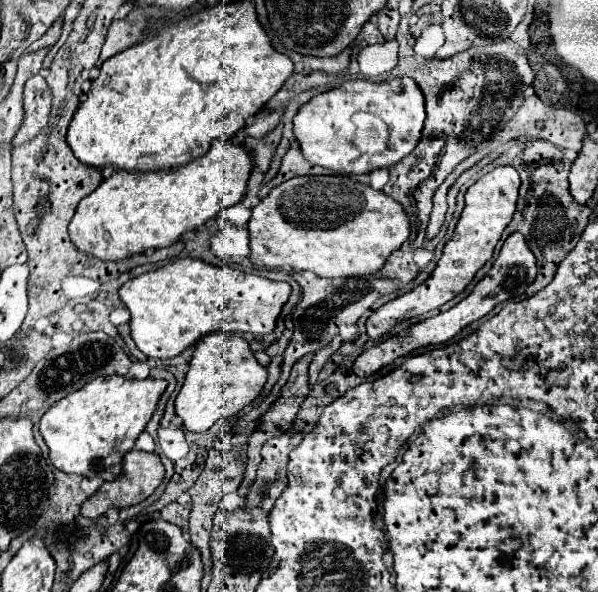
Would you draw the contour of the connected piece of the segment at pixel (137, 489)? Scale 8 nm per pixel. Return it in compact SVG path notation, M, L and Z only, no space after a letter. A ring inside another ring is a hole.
M132 450L130 454L124 456L124 468L122 474L112 480L112 482L104 482L96 494L92 494L84 504L82 504L82 516L86 518L98 518L102 514L106 514L106 510L110 510L112 506L116 508L128 508L134 504L140 504L142 500L146 500L164 480L164 466L160 462L158 454L150 454L150 452L140 452L140 450Z

